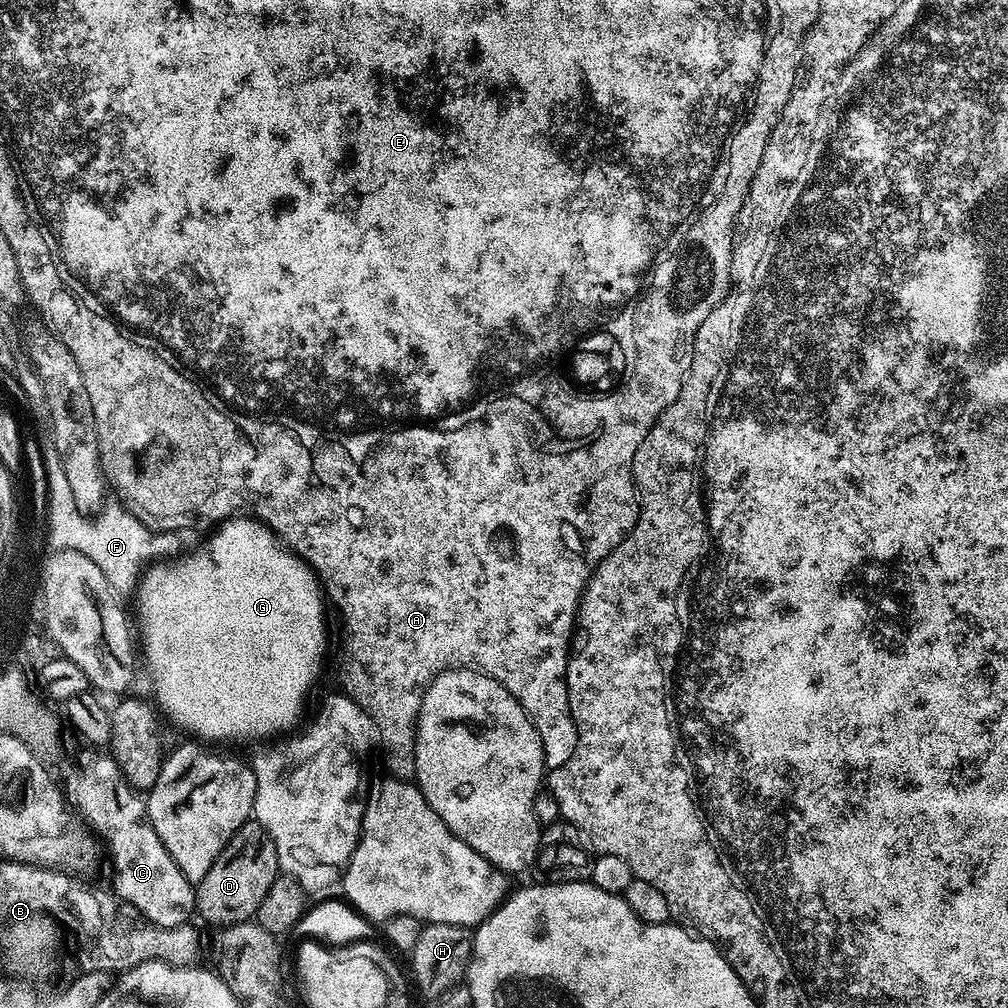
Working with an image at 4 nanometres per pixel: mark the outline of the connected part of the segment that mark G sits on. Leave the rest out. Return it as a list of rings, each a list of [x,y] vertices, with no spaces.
[[[241,514],[231,520],[224,521],[211,533],[212,537],[201,546],[197,552],[192,552],[189,556],[175,559],[173,562],[165,563],[154,576],[154,580],[150,580],[143,585],[140,595],[142,594],[142,602],[140,604],[140,612],[144,615],[144,644],[142,640],[142,656],[148,659],[148,668],[152,671],[152,680],[156,683],[156,688],[160,691],[160,696],[164,699],[164,704],[168,707],[168,712],[181,724],[184,728],[190,728],[194,732],[200,732],[204,736],[208,736],[214,740],[236,740],[239,736],[262,736],[268,732],[272,732],[283,724],[290,723],[304,706],[304,699],[308,696],[308,691],[312,688],[312,683],[316,680],[316,675],[320,672],[320,667],[324,664],[324,647],[328,644],[328,632],[324,629],[324,608],[326,609],[326,600],[322,595],[322,590],[319,586],[319,581],[316,580],[315,575],[311,572],[306,564],[294,552],[289,552],[276,536],[268,529],[266,524],[261,524],[255,518],[249,518],[247,515]]]

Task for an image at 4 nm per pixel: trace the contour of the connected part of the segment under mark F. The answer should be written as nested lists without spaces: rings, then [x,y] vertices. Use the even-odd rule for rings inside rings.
[[[50,439],[47,443],[38,444],[38,452],[44,455],[44,468],[48,481],[46,504],[48,504],[48,540],[55,551],[74,550],[86,554],[102,574],[121,594],[137,591],[141,583],[140,575],[151,560],[163,561],[172,558],[180,548],[180,540],[172,532],[151,532],[145,521],[137,513],[129,510],[123,503],[105,503],[96,517],[83,516],[74,502],[74,493],[70,491],[70,481],[66,479],[66,470],[62,470],[62,458]]]

